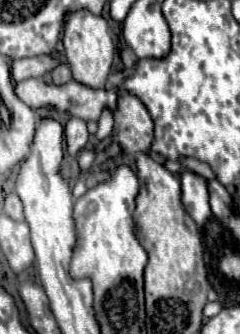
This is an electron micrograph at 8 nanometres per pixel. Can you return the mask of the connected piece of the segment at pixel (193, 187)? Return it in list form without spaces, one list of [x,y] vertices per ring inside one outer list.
[[[185,170],[181,174],[181,200],[185,204],[185,210],[189,216],[197,222],[199,228],[209,220],[211,216],[211,206],[209,206],[209,188],[207,180],[201,178],[195,172]]]

